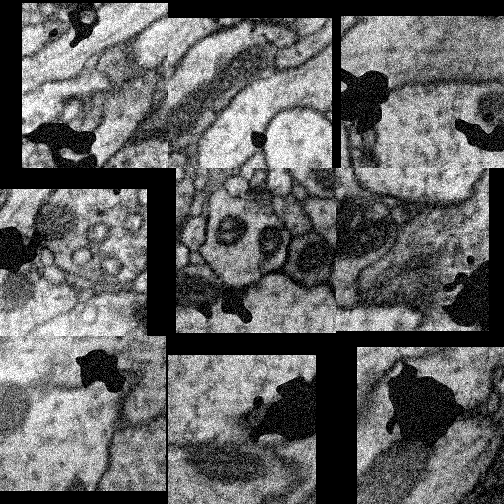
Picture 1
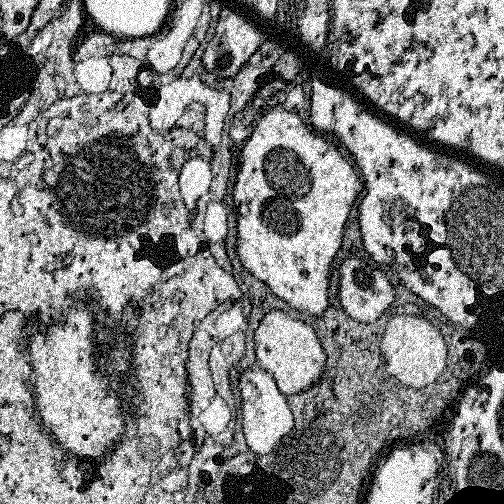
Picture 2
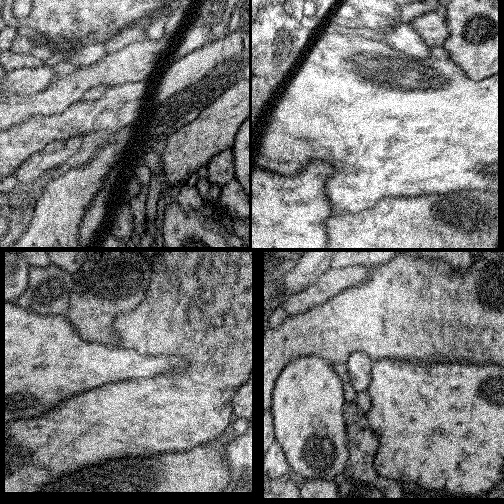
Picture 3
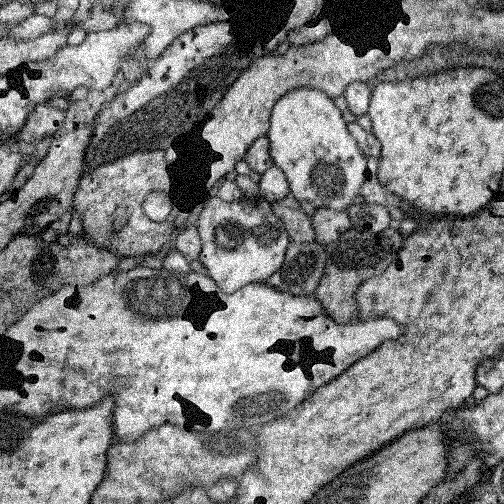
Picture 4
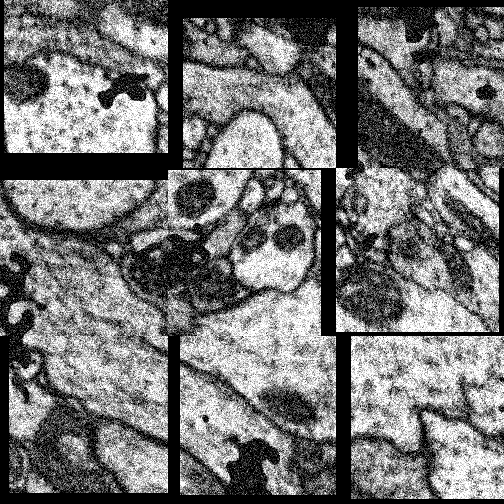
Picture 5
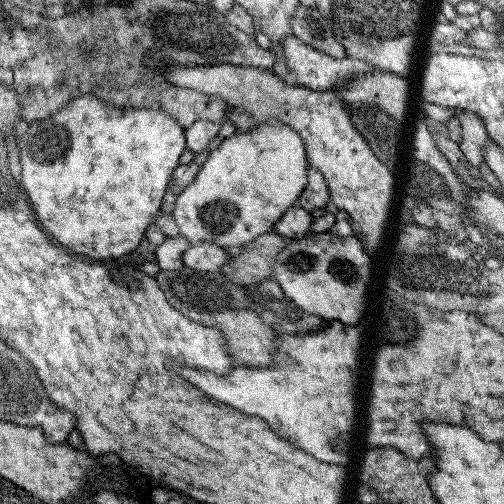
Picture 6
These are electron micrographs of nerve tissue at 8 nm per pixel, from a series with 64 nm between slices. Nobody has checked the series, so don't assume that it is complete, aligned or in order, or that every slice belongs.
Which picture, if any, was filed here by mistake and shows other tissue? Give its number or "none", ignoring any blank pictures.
2

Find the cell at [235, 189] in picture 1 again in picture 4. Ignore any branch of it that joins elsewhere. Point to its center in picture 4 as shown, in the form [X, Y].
[228, 191]

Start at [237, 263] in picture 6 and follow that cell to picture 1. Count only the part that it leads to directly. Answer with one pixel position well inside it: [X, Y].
[288, 211]

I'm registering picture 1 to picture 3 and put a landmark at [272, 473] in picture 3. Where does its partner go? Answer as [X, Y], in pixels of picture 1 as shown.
[277, 191]

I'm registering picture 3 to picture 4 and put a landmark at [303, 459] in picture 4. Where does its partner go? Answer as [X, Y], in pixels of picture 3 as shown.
[34, 453]

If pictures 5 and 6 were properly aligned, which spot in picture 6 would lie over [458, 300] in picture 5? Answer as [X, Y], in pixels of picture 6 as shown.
[481, 317]

